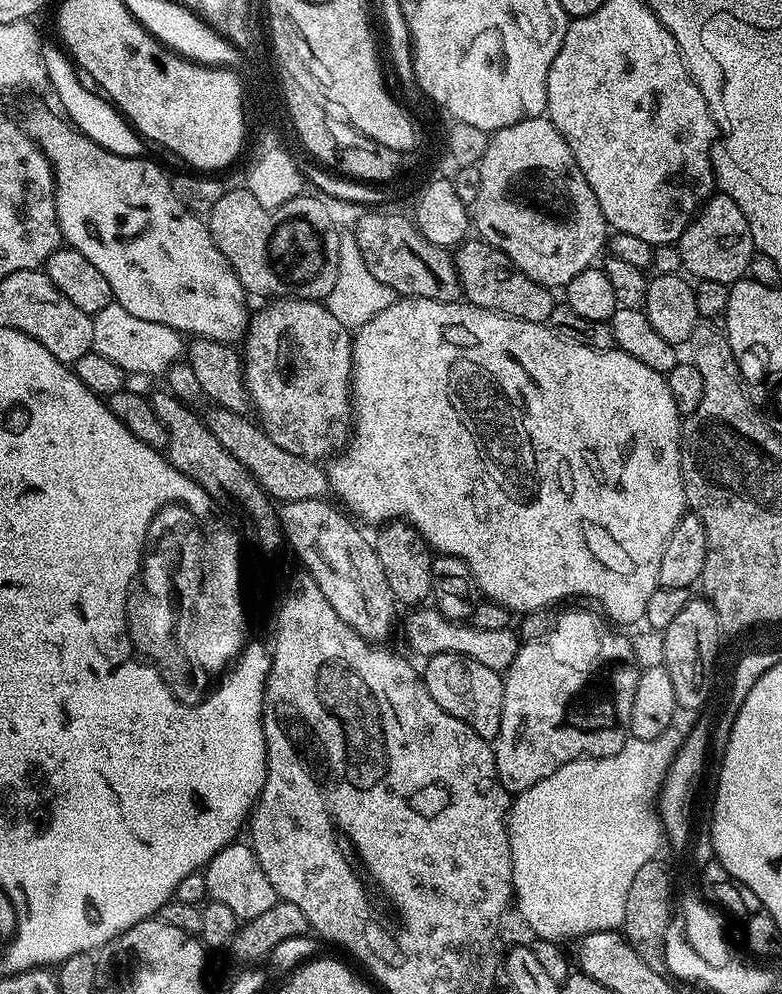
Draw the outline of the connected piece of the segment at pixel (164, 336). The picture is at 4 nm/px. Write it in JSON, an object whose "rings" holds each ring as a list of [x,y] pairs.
{"rings":[[[115,302],[107,304],[101,312],[96,313],[92,317],[92,325],[94,326],[92,351],[122,366],[126,374],[137,372],[140,376],[163,377],[186,352],[185,341],[175,328],[162,326],[162,322],[146,322],[146,318],[138,318],[135,314],[122,310],[122,306]]]}

